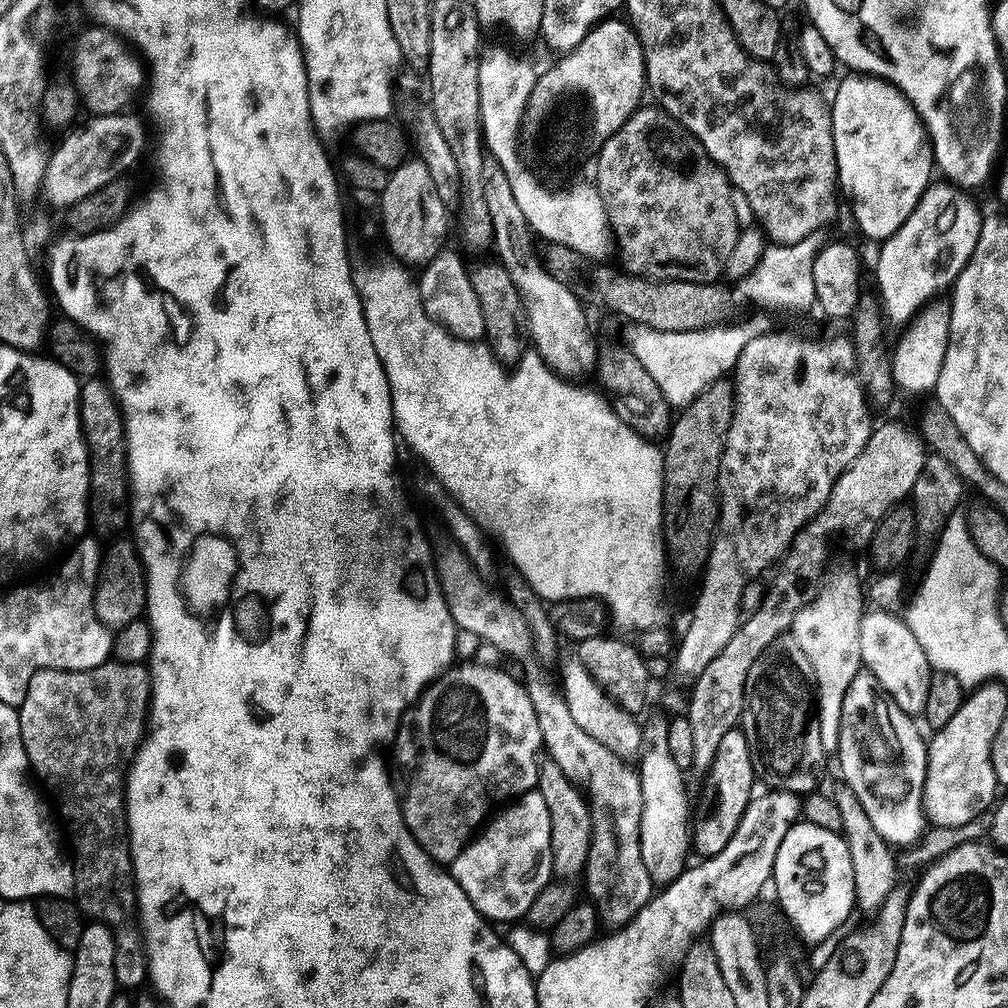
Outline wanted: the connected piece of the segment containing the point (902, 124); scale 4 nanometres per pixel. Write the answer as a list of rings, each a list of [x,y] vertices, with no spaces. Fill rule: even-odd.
[[[837,83],[834,88],[835,97],[831,97],[832,133],[834,134],[834,150],[836,151],[836,171],[841,189],[848,191],[852,199],[852,216],[856,224],[875,242],[883,242],[900,228],[906,218],[920,201],[921,194],[928,188],[933,179],[934,153],[932,142],[926,131],[920,113],[912,107],[903,92],[896,96],[896,104],[892,108],[844,107],[842,100],[847,93]]]

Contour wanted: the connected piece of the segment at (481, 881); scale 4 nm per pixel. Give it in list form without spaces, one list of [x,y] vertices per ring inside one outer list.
[[[533,790],[524,793],[522,796],[517,796],[515,800],[500,811],[497,811],[483,825],[482,831],[464,847],[462,854],[458,854],[458,858],[450,866],[450,871],[458,882],[458,886],[462,886],[466,898],[470,898],[472,905],[478,909],[485,920],[489,922],[512,920],[510,922],[516,922],[527,917],[530,902],[534,902],[534,898],[538,898],[538,894],[554,876],[552,871],[550,806],[540,791]]]

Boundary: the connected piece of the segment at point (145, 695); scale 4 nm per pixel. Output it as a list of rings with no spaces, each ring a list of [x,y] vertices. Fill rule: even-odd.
[[[105,662],[97,668],[91,668],[85,672],[71,672],[65,668],[43,668],[30,678],[28,693],[24,703],[19,705],[20,713],[20,733],[24,749],[28,755],[28,762],[33,773],[36,772],[60,795],[60,816],[68,820],[68,828],[72,831],[72,848],[76,851],[74,856],[74,871],[78,885],[78,907],[89,921],[99,922],[105,925],[112,932],[112,937],[116,943],[114,950],[114,978],[121,989],[136,988],[140,983],[149,979],[148,974],[148,954],[142,939],[141,929],[138,927],[138,905],[136,903],[136,882],[132,875],[132,845],[128,843],[128,814],[126,811],[126,777],[130,772],[130,765],[142,743],[142,737],[146,732],[146,721],[150,716],[150,701],[152,699],[152,680],[150,672],[144,664],[121,664],[119,662]],[[126,738],[126,748],[128,752],[112,752],[112,746],[116,740]]]

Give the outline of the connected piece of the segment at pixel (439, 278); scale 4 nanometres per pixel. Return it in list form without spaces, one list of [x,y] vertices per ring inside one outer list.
[[[437,251],[433,260],[423,265],[421,276],[418,276],[420,297],[424,303],[426,314],[437,324],[444,327],[445,332],[458,340],[476,342],[485,335],[482,306],[472,289],[469,271],[456,252]]]

